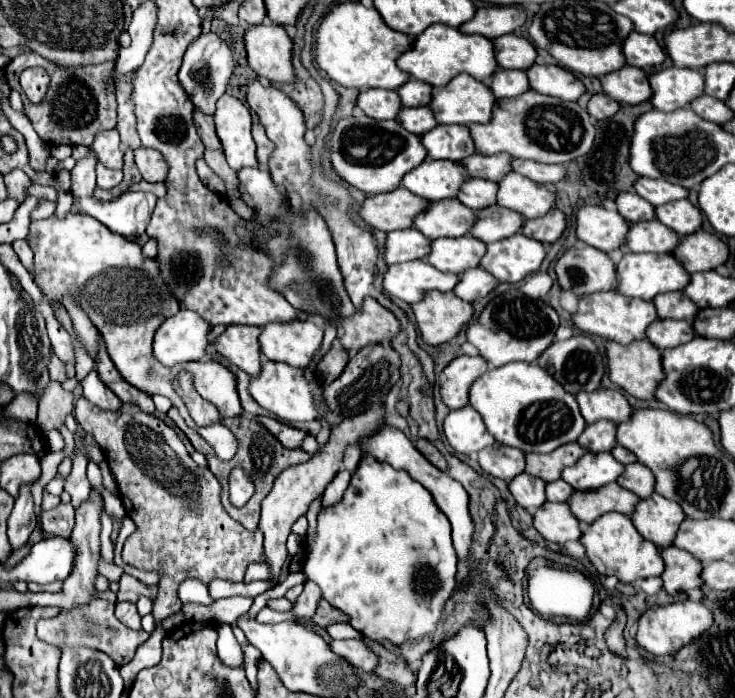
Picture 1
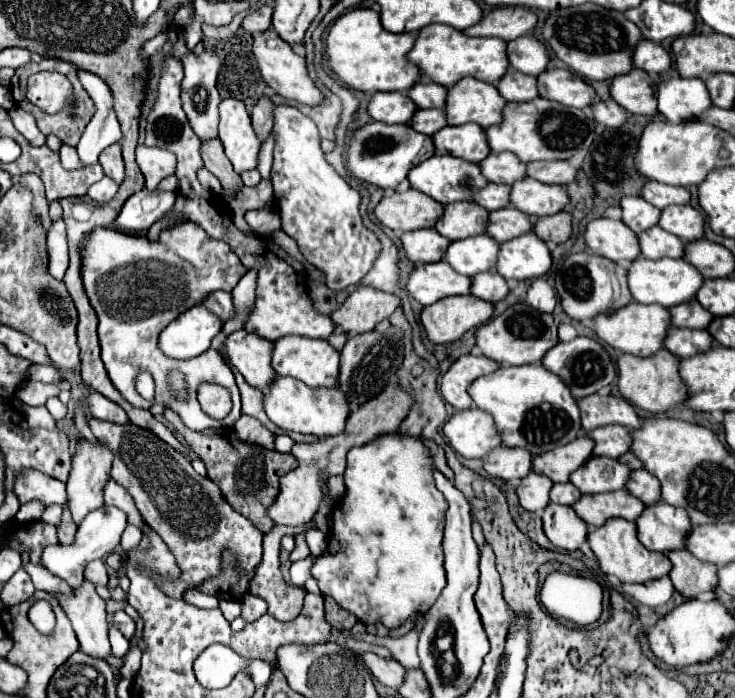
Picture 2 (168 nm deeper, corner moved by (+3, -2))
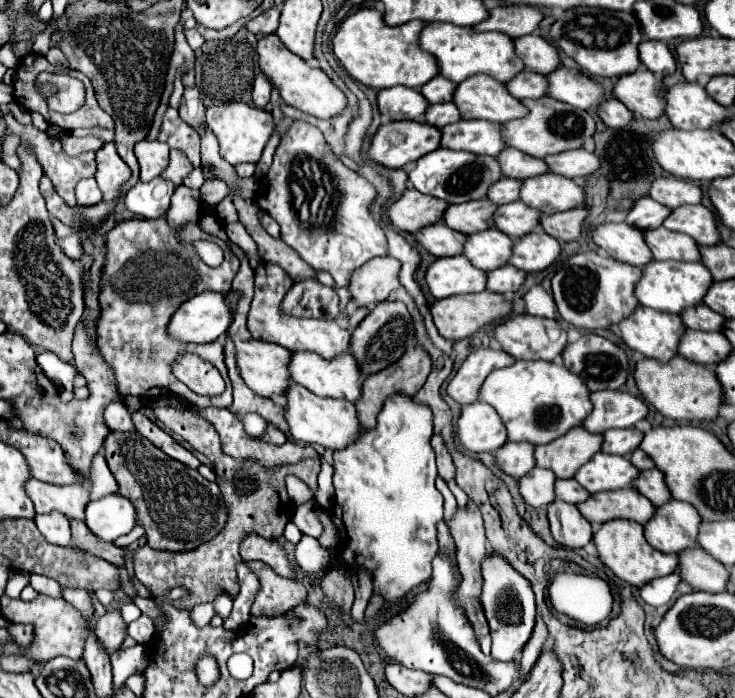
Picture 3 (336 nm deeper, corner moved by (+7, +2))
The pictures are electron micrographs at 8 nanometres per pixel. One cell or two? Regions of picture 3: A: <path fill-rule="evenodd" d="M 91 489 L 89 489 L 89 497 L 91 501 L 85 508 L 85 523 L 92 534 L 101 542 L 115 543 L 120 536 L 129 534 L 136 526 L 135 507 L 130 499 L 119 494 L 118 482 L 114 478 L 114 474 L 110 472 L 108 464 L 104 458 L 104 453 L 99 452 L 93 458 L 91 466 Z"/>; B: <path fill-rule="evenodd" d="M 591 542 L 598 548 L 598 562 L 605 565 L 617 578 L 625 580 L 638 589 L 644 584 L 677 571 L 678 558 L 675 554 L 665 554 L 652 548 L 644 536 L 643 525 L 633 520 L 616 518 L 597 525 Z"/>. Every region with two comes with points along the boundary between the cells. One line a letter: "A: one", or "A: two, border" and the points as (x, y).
A: two, border (118, 494), (104, 495), (91, 501)
B: one

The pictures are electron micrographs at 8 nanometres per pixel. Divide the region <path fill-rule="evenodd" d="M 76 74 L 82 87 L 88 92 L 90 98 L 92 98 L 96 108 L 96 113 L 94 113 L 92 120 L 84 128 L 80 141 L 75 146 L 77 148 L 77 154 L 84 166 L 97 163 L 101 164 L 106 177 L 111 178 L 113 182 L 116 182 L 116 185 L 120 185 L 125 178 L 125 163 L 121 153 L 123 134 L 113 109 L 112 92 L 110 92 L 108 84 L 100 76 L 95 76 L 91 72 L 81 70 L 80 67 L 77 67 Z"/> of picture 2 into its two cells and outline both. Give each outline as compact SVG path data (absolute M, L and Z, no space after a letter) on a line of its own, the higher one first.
M77 67L76 74L82 87L94 102L96 113L84 128L77 142L77 154L83 165L99 163L100 154L112 144L121 143L123 134L113 109L112 92L100 76Z
M121 143L112 144L104 149L99 157L99 164L103 168L106 177L111 178L116 185L125 178L125 163L121 153Z

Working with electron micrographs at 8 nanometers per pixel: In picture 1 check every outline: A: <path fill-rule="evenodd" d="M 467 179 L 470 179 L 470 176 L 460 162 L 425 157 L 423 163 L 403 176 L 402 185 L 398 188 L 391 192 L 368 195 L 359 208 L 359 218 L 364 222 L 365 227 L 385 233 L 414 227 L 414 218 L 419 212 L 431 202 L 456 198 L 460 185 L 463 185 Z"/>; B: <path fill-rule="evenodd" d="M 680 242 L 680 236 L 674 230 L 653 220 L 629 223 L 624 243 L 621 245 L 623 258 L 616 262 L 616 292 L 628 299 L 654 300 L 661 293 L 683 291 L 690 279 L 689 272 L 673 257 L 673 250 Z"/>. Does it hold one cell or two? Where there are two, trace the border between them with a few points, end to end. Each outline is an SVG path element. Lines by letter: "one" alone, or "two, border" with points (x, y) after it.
A: two, border (402, 184), (408, 191), (423, 197), (429, 203)
B: two, border (623, 252), (628, 250), (635, 252), (671, 253)

